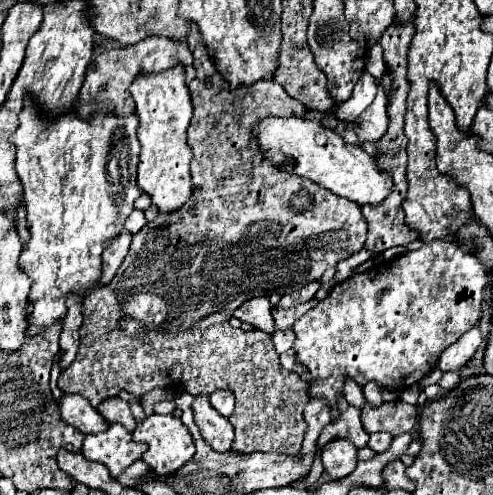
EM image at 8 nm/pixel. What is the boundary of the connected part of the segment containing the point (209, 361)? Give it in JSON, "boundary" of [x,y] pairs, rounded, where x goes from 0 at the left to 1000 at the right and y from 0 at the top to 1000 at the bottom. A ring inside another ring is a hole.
{"boundary":[[[440,149],[420,154],[412,162],[396,158],[383,170],[383,186],[387,186],[387,202],[391,202],[391,242],[383,255],[383,295],[391,299],[391,327],[387,327],[387,356],[391,356],[391,396],[387,404],[363,424],[363,428],[347,428],[343,436],[323,432],[306,453],[298,453],[294,461],[286,461],[266,489],[266,505],[258,513],[258,521],[249,525],[241,549],[233,554],[233,566],[217,578],[201,578],[193,590],[172,598],[168,610],[168,655],[164,655],[164,699],[156,707],[156,723],[144,735],[144,743],[136,743],[136,752],[128,752],[120,760],[116,780],[132,792],[132,796],[164,796],[172,800],[189,824],[197,824],[205,812],[213,812],[217,804],[237,800],[245,788],[258,788],[274,800],[306,792],[310,784],[347,784],[355,792],[379,792],[391,800],[404,796],[428,796],[436,788],[465,788],[477,800],[477,836],[469,836],[469,861],[477,873],[477,889],[473,889],[473,909],[477,913],[497,913],[497,917],[513,917],[513,913],[546,913],[546,909],[562,909],[574,917],[602,917],[611,909],[611,893],[623,869],[623,857],[615,848],[615,824],[627,812],[627,796],[623,796],[623,772],[606,764],[606,756],[578,747],[566,735],[566,715],[558,707],[552,679],[542,679],[538,671],[525,671],[519,663],[509,669],[489,671],[489,663],[469,663],[465,646],[473,642],[473,626],[481,626],[493,610],[521,602],[521,598],[550,598],[550,594],[586,594],[594,590],[598,574],[623,574],[623,570],[639,570],[651,562],[651,554],[671,541],[684,537],[684,529],[708,521],[708,513],[716,513],[720,505],[708,497],[696,497],[696,436],[732,436],[732,420],[692,396],[680,396],[675,388],[667,388],[663,380],[611,360],[602,352],[582,352],[578,343],[570,343],[566,335],[554,335],[550,327],[542,327],[533,319],[533,307],[525,303],[525,287],[517,279],[517,251],[525,251],[529,242],[538,242],[542,234],[570,234],[570,238],[590,238],[590,234],[606,234],[619,238],[619,214],[602,202],[594,202],[570,170],[562,170],[558,162],[529,162],[517,166],[509,174],[493,174],[481,178],[477,186],[465,178],[465,170],[444,158]]]}

